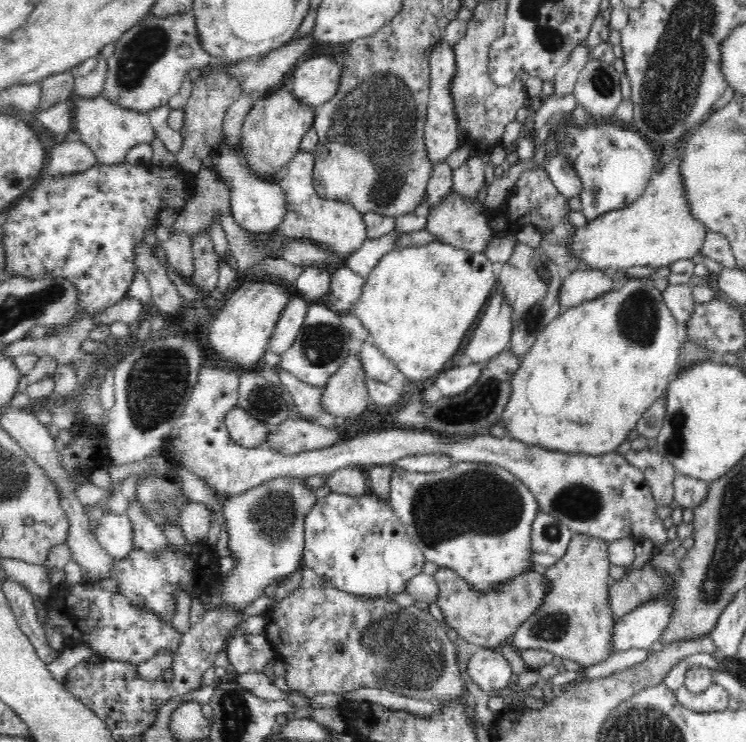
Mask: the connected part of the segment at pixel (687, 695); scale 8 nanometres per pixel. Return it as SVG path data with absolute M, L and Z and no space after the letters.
M715 683L710 688L706 688L704 692L698 694L690 692L685 687L681 687L675 695L682 706L694 712L723 711L728 706L728 692L722 686L718 686Z

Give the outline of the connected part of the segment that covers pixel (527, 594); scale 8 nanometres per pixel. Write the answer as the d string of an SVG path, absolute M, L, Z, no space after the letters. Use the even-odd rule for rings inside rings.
M538 566L530 569L529 574L524 574L515 579L512 583L507 583L501 591L490 591L488 594L476 592L467 587L462 577L454 571L440 567L433 575L435 582L438 584L440 594L436 600L437 606L441 609L448 628L460 635L467 643L477 644L480 647L495 649L502 643L510 641L511 636L518 630L518 625L523 624L539 605L542 604L544 596L544 569Z

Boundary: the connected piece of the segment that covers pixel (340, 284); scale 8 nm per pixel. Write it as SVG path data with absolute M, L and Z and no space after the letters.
M340 266L331 273L326 307L340 314L349 313L359 301L365 278L346 266Z

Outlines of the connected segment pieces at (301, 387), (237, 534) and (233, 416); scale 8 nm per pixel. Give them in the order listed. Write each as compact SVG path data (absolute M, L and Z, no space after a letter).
M277 368L276 372L281 379L282 388L286 391L287 397L298 410L302 419L313 419L323 413L322 388L311 387L295 379L288 371Z
M273 477L263 481L261 485L247 489L246 492L231 494L225 498L224 506L221 506L222 516L228 534L228 548L232 550L236 566L228 572L228 576L222 577L222 588L208 600L207 613L226 611L228 608L244 610L264 594L267 586L276 582L280 584L288 574L292 575L301 570L302 556L305 551L305 518L318 499L314 491L304 483L305 478Z
M238 406L228 410L224 424L232 440L246 448L264 446L270 432L270 426L267 423L258 421L256 417Z

